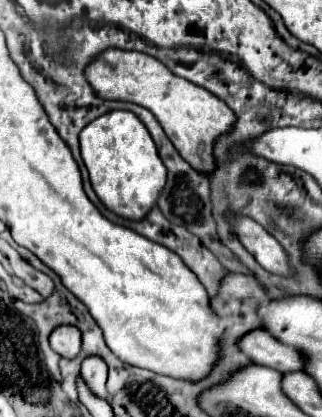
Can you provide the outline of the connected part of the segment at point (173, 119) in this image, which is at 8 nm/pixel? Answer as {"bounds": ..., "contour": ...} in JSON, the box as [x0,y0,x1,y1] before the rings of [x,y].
{"bounds":[86,49,236,175],"contour":[[[106,49],[86,69],[88,83],[102,99],[130,101],[146,107],[158,119],[158,123],[162,125],[178,153],[196,171],[200,171],[202,175],[210,175],[216,169],[214,143],[220,135],[230,133],[236,123],[234,111],[222,99],[218,99],[204,87],[198,87],[182,77],[176,77],[158,59],[138,51]]]}

